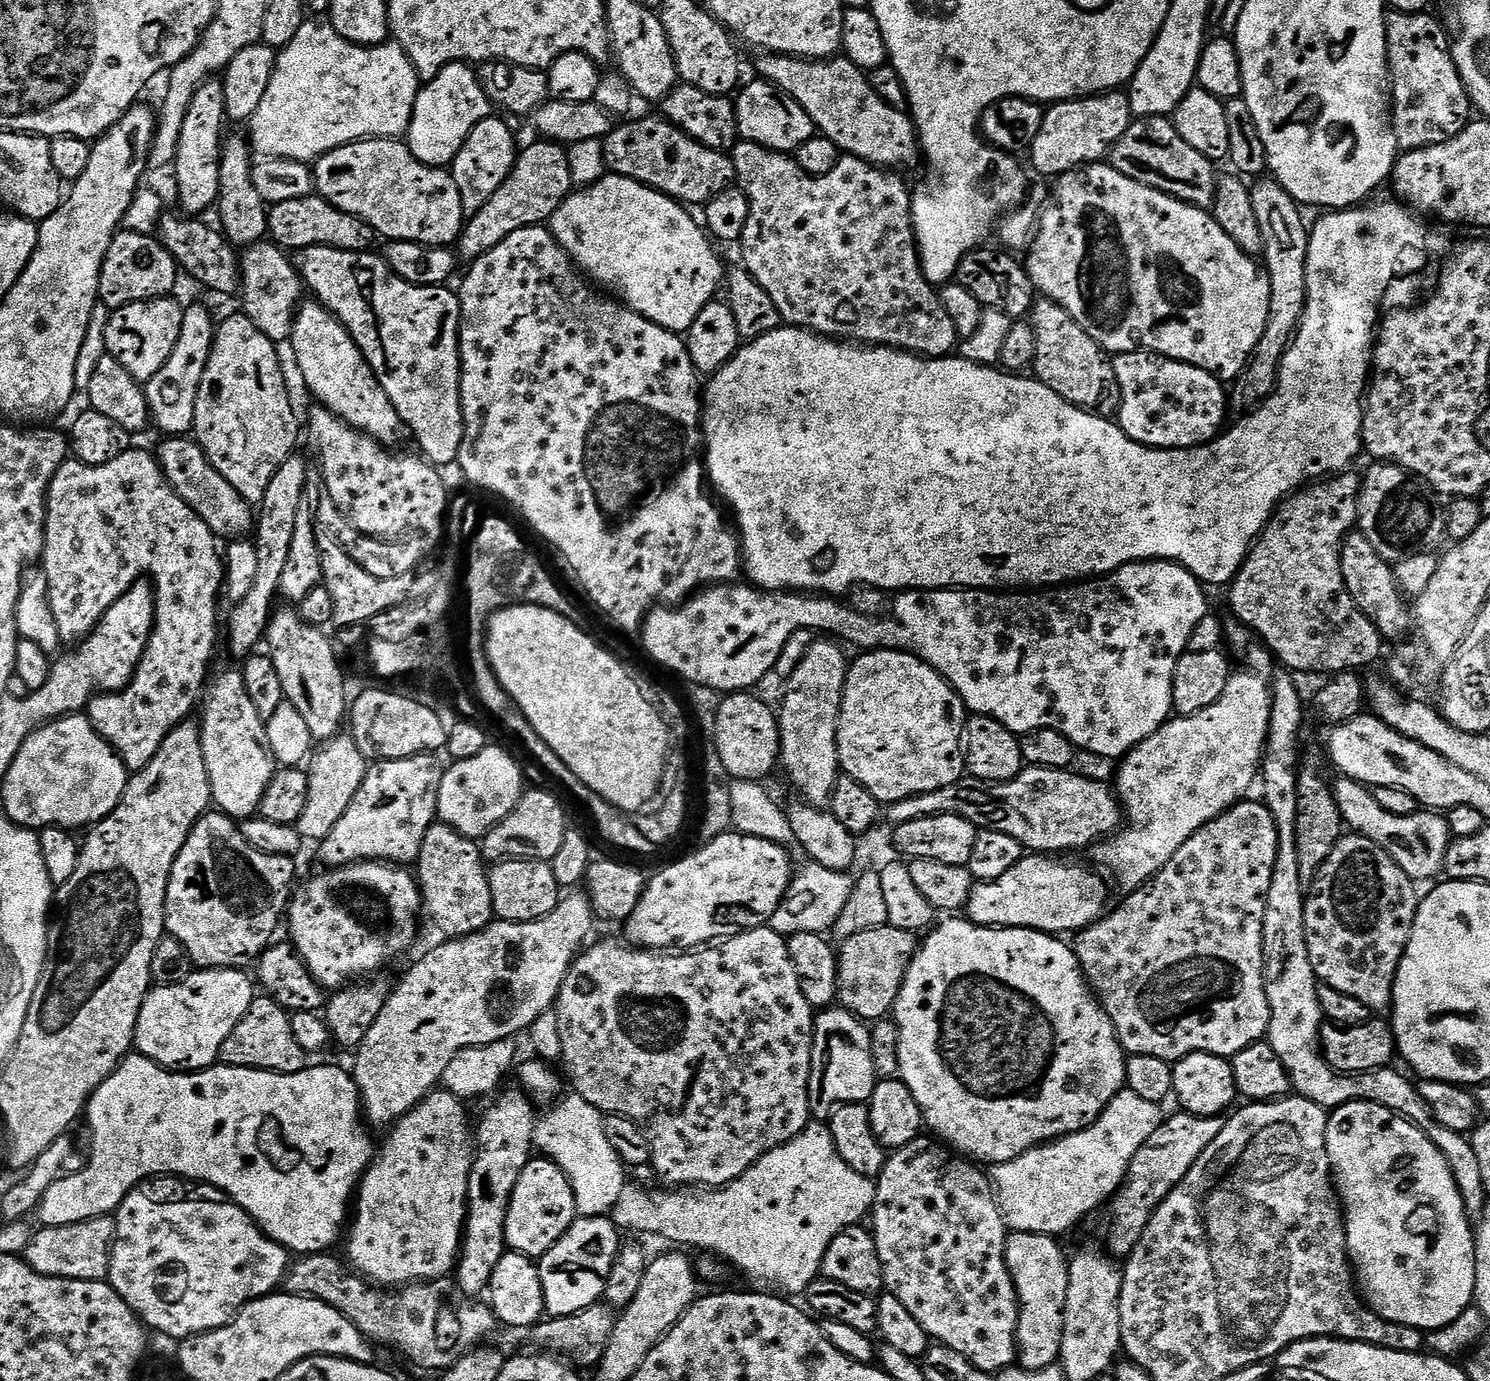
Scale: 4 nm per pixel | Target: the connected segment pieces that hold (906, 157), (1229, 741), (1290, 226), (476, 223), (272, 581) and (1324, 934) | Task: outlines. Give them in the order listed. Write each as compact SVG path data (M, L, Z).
M764 54L761 57L756 64L757 70L760 71L757 72L759 79L790 93L802 106L802 110L810 114L810 118L816 124L817 133L830 138L830 142L834 142L834 146L838 146L841 153L857 156L867 164L883 166L889 170L899 169L899 164L912 164L915 160L917 163L918 137L911 115L907 111L899 112L886 106L886 102L882 102L878 94L874 94L863 68L854 66L854 62L840 54L822 60L805 60L802 56L779 54Z
M1233 671L1232 676L1226 682L1226 690L1222 690L1222 698L1214 706L1206 706L1206 710L1202 710L1193 716L1177 715L1175 718L1170 718L1163 726L1154 734L1150 734L1150 738L1146 738L1139 746L1130 749L1128 755L1119 761L1120 769L1116 772L1116 784L1114 783L1114 791L1122 805L1123 811L1126 813L1126 820L1132 825L1121 827L1115 834L1107 837L1103 842L1097 843L1096 860L1100 864L1105 864L1108 868L1113 868L1116 871L1116 876L1120 879L1120 884L1124 890L1135 890L1140 885L1150 879L1149 874L1155 874L1162 870L1162 866L1166 866L1166 862L1170 862L1170 858L1174 858L1174 854L1178 854L1178 850L1182 846L1182 842L1186 842L1194 835L1199 828L1206 826L1214 818L1218 818L1223 812L1235 804L1241 803L1249 795L1248 792L1252 788L1252 783L1257 783L1258 777L1262 772L1262 761L1266 751L1268 742L1268 727L1270 726L1270 710L1272 709L1272 689L1270 687L1269 677L1266 675L1259 676L1256 672L1240 672Z
M1260 178L1251 185L1252 193L1250 194L1250 202L1254 202L1254 215L1258 218L1258 230L1262 230L1262 238L1264 239L1264 250L1262 253L1262 264L1266 269L1268 277L1270 278L1270 314L1268 315L1268 321L1266 322L1266 330L1262 334L1262 338L1258 342L1258 346L1252 352L1252 359L1248 361L1247 368L1240 373L1238 379L1235 381L1234 387L1236 387L1236 396L1234 392L1234 400L1240 404L1252 404L1248 406L1256 406L1263 401L1264 397L1268 395L1269 392L1276 385L1276 373L1280 366L1280 359L1283 358L1285 350L1288 348L1289 344L1292 342L1293 336L1296 335L1296 327L1300 325L1300 319L1304 313L1304 307L1306 306L1306 258L1308 257L1308 233L1310 231L1309 225L1306 223L1304 225L1304 216L1302 213L1301 205L1297 204L1296 199L1284 189L1275 178Z
M541 139L539 143L532 144L529 148L521 147L519 149L506 182L502 182L502 186L498 186L498 190L494 190L494 198L490 198L490 202L486 202L486 206L482 206L482 210L471 213L470 219L465 223L458 237L458 256L461 261L477 260L482 254L494 250L494 246L498 246L498 242L502 242L502 238L514 234L514 230L534 228L551 221L558 206L562 206L564 199L572 195L574 191L573 174L565 145L545 139Z
M299 454L289 456L282 466L270 478L266 494L258 506L258 515L254 520L254 543L258 550L258 574L254 578L254 587L246 598L231 605L232 613L228 616L228 648L239 658L247 658L261 647L265 639L268 622L274 615L272 603L280 596L282 570L286 570L286 558L290 558L290 542L294 542L294 530L298 522L298 506L305 503L304 483L308 480L308 464Z
M1359 834L1341 835L1340 841L1334 846L1334 850L1330 850L1330 858L1326 858L1326 862L1320 868L1316 881L1313 882L1311 888L1307 889L1304 901L1306 950L1310 950L1310 966L1314 966L1317 981L1328 986L1334 986L1334 990L1342 990L1342 994L1350 994L1350 998L1358 998L1358 1002L1362 1002L1362 1006L1366 1006L1369 1013L1383 1013L1380 1011L1383 1008L1385 1011L1391 1005L1392 987L1396 981L1398 966L1402 962L1402 954L1410 942L1416 911L1420 908L1421 897L1416 896L1416 888L1417 885L1406 874L1406 870L1402 870L1402 866L1398 866L1398 862L1394 862L1394 858L1390 858L1390 854L1386 850L1382 850L1382 846L1378 846L1378 842Z

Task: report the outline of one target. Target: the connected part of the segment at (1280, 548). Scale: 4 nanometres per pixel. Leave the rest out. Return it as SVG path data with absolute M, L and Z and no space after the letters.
M1348 470L1319 482L1309 483L1293 492L1287 500L1281 500L1279 508L1248 551L1248 557L1230 585L1231 615L1246 625L1259 639L1261 636L1264 639L1263 647L1271 655L1273 652L1285 664L1281 665L1293 673L1335 674L1364 670L1367 664L1372 664L1379 658L1380 651L1386 647L1386 641L1380 635L1378 626L1360 609L1358 602L1354 602L1344 581L1340 561L1344 541L1357 527L1360 518L1361 483L1361 477Z

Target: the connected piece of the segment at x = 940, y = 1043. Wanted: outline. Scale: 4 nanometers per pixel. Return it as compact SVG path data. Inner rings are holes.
M960 918L945 919L948 920L945 924L937 923L924 936L929 935L925 940L923 937L922 943L916 949L916 956L904 975L904 985L900 987L894 1009L896 1028L900 1031L898 1076L908 1087L910 1094L914 1094L924 1115L925 1125L929 1129L933 1128L931 1131L943 1143L973 1161L995 1166L1010 1162L1032 1148L1039 1148L1041 1144L1089 1128L1125 1087L1126 1053L1116 1036L1116 1027L1110 1022L1107 1012L1100 1007L1100 1001L1096 999L1084 971L1080 969L1075 951L1060 941L1063 939L1047 932L1035 932L1032 928L984 928L967 918L956 919Z

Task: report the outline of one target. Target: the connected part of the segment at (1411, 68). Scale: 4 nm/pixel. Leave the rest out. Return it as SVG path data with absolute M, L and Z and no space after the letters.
M1392 10L1386 16L1392 129L1396 135L1397 149L1404 152L1413 152L1416 148L1434 146L1454 138L1468 125L1474 112L1468 89L1449 51L1449 33L1446 28L1444 33L1443 26L1428 15L1427 11Z

